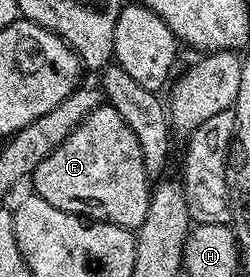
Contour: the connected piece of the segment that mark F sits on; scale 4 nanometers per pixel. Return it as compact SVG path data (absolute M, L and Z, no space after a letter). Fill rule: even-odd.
M100 103L58 147L36 167L34 192L45 203L89 221L104 221L138 231L149 211L152 182L141 159L137 135L109 103Z

